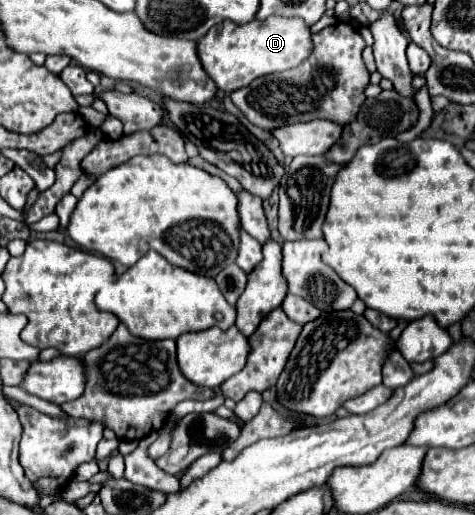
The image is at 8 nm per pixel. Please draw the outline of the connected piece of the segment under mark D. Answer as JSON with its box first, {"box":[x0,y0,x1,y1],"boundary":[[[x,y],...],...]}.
{"box":[197,16,313,92],"boundary":[[[283,16],[251,20],[249,24],[223,20],[197,42],[197,56],[201,60],[201,66],[223,92],[235,92],[241,86],[249,86],[259,76],[295,68],[311,54],[311,50],[313,42],[307,24],[301,18]]]}

